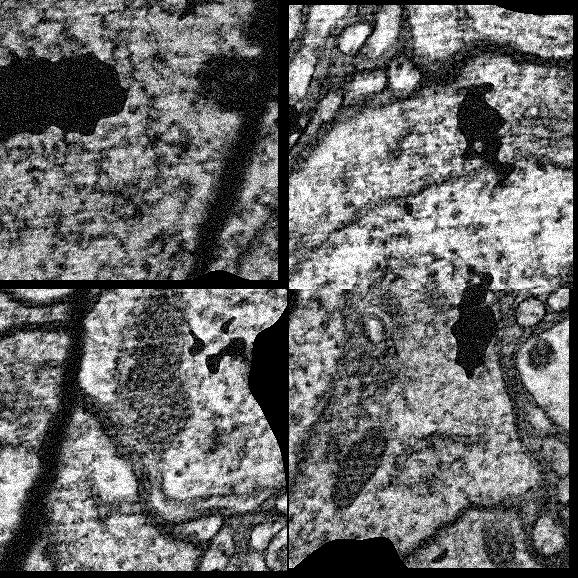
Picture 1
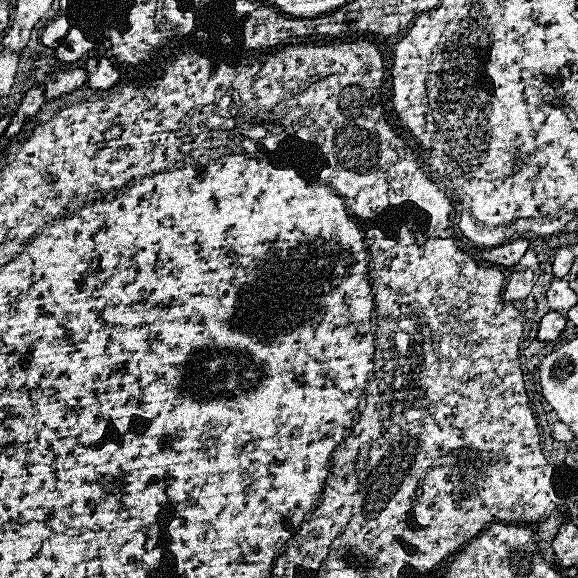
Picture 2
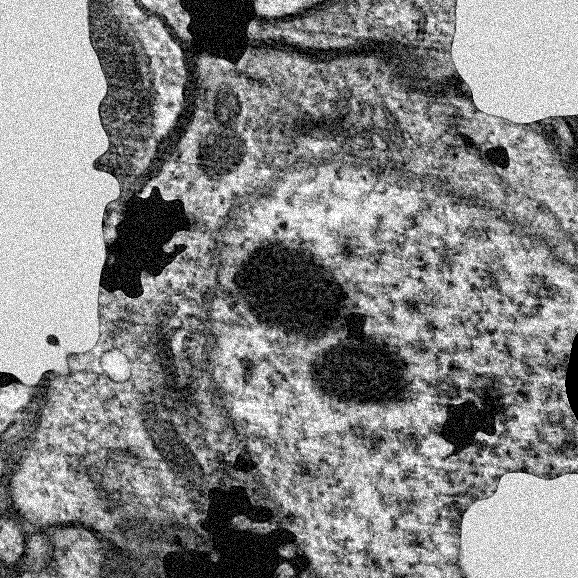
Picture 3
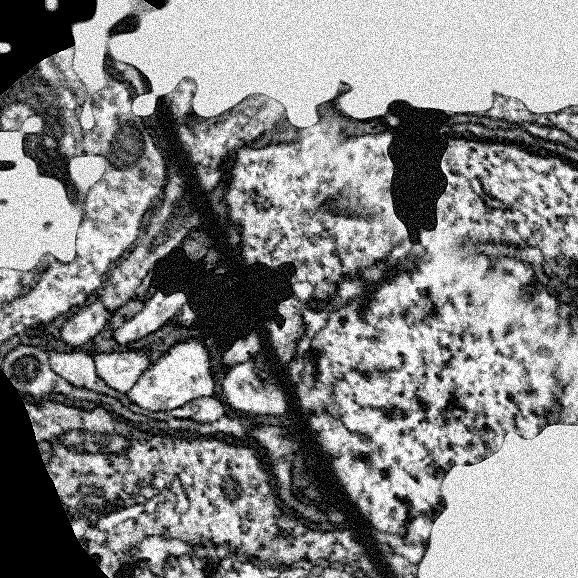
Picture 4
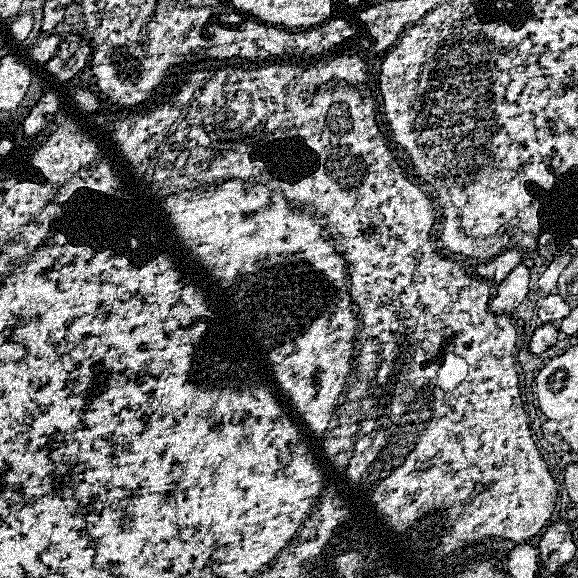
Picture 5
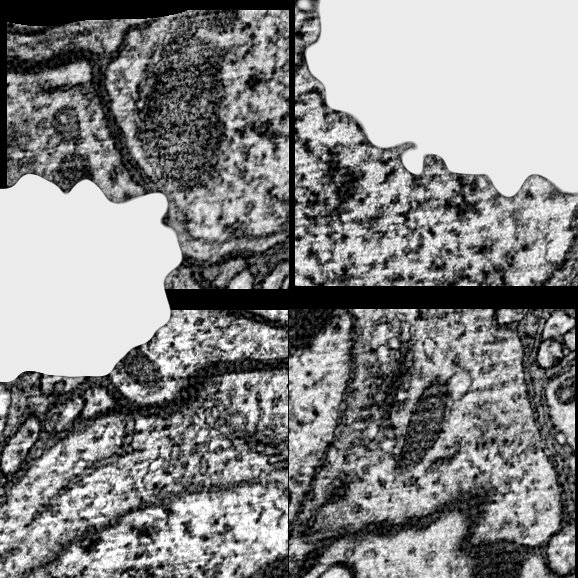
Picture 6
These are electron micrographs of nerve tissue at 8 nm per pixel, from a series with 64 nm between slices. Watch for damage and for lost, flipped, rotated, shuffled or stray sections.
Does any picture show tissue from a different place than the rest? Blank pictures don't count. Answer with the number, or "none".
4

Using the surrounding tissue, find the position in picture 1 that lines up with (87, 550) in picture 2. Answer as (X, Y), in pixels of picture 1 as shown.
(98, 257)

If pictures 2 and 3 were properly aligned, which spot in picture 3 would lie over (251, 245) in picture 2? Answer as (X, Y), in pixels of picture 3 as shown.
(326, 245)

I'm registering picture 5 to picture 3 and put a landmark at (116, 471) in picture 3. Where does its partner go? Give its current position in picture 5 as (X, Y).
(442, 487)

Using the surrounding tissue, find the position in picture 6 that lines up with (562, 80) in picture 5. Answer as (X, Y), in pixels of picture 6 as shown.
(284, 86)

